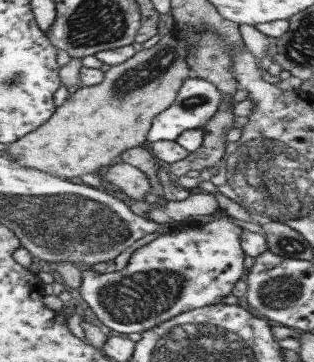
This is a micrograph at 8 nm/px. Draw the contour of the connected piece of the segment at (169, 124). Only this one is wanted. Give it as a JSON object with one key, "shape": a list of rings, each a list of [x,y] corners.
{"shape":[[[195,77],[184,78],[174,101],[158,115],[152,118],[150,128],[145,136],[147,143],[156,141],[175,141],[181,132],[187,129],[203,128],[207,121],[216,113],[222,96],[208,80]]]}

